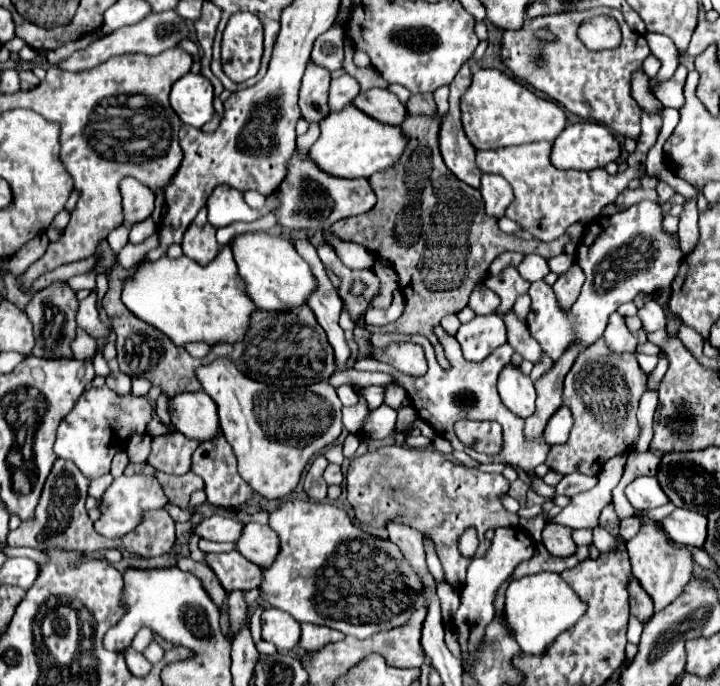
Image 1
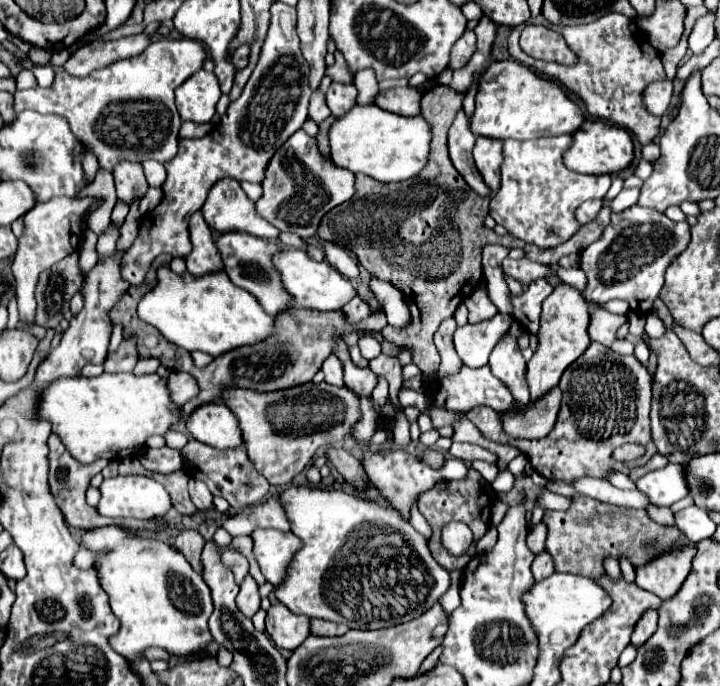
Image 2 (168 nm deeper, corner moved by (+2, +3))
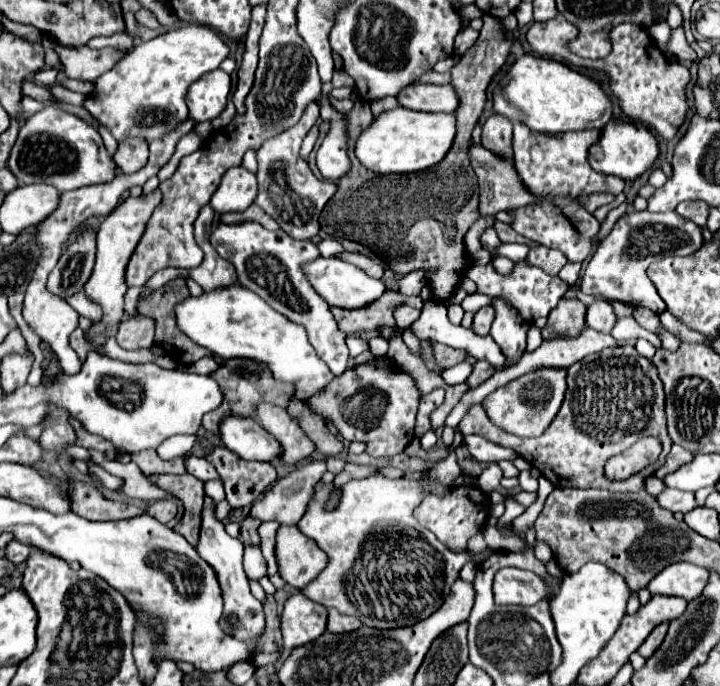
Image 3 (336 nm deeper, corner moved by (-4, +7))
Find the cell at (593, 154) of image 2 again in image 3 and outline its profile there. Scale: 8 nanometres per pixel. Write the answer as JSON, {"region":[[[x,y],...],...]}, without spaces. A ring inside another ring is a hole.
{"region":[[[612,119],[602,129],[600,141],[592,145],[592,151],[590,151],[588,159],[590,159],[592,169],[598,171],[598,173],[616,175],[616,177],[620,177],[624,181],[634,181],[636,177],[640,177],[646,169],[650,169],[656,163],[658,155],[660,155],[658,141],[656,141],[654,133],[646,125]]]}

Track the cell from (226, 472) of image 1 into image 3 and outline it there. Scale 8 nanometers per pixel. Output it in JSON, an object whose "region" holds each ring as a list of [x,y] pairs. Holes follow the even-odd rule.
{"region":[[[202,441],[202,449],[204,457],[220,473],[226,489],[226,499],[232,507],[252,505],[276,481],[272,463],[240,459],[226,447],[210,447],[208,441]]]}

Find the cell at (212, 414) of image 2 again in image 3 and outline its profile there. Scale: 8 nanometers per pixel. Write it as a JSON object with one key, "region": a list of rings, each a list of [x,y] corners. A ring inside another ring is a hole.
{"region":[[[224,419],[220,433],[224,445],[246,461],[274,463],[282,457],[282,445],[256,419]]]}

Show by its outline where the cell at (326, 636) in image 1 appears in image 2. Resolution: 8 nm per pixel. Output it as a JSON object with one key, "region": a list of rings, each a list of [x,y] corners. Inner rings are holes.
{"region":[[[312,619],[310,621],[310,633],[320,635],[320,637],[334,637],[334,635],[344,635],[348,631],[346,625],[324,621],[324,619]]]}

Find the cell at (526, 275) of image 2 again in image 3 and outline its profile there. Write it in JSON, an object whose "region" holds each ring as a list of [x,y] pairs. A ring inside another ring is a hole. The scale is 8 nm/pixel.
{"region":[[[538,245],[538,247],[532,247],[528,257],[526,257],[528,263],[540,267],[542,271],[546,271],[548,275],[558,275],[558,271],[566,265],[566,259],[564,255],[560,255],[560,251],[556,249],[548,249],[544,245]]]}

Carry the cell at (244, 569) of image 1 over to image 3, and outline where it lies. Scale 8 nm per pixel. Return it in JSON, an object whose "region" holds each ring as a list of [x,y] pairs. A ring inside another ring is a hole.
{"region":[[[266,521],[260,525],[258,533],[260,533],[260,547],[262,547],[262,553],[264,553],[264,559],[268,563],[268,575],[274,575],[278,573],[278,563],[276,563],[276,557],[274,557],[274,545],[276,545],[276,531],[278,531],[280,523],[274,523],[274,521]]]}

